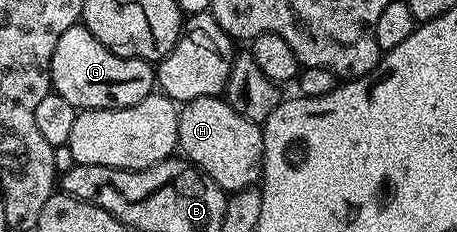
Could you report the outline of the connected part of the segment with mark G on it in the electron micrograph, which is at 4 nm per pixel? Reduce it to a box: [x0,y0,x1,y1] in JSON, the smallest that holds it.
[49,22,155,110]

